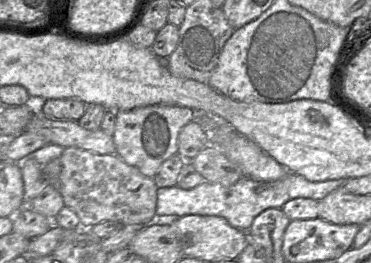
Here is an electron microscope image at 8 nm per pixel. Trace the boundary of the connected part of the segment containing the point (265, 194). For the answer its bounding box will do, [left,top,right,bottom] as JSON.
[156,172,348,231]

